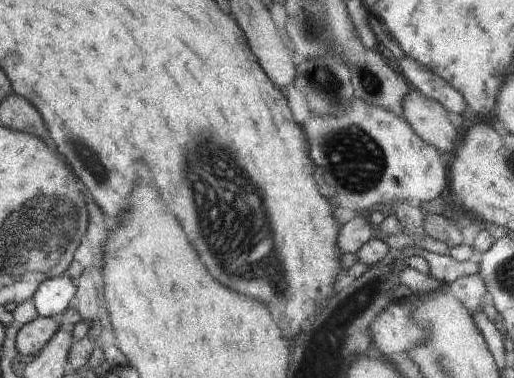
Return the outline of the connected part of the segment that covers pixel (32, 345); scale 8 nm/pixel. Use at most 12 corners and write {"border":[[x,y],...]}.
{"border":[[38,315],[19,330],[17,354],[37,355],[60,329]]}

